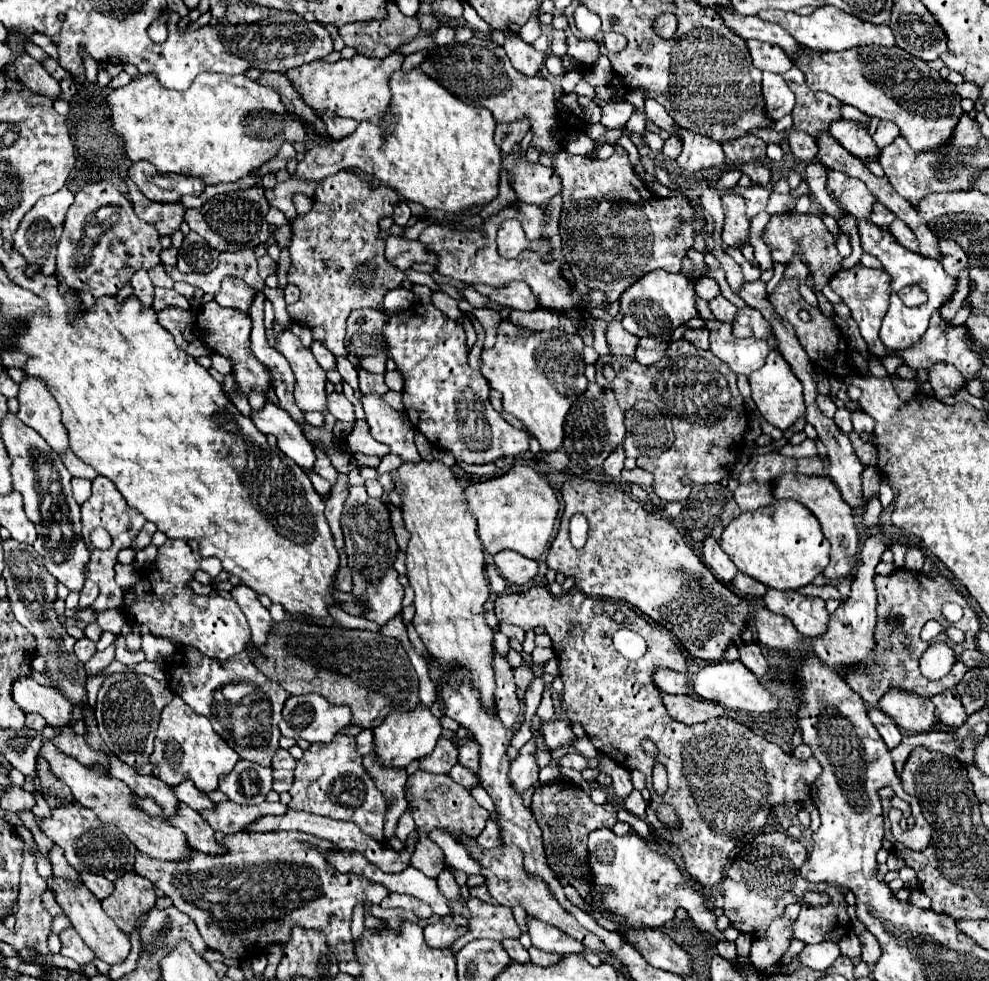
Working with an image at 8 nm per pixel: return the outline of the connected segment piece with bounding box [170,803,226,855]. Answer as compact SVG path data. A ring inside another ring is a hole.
M180 803L180 813L170 819L172 825L182 829L192 843L192 847L206 855L224 855L226 849L216 841L212 827L202 819L202 815L188 805Z

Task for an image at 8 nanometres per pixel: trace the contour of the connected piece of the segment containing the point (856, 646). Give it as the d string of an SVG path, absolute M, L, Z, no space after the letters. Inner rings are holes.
M878 533L866 539L864 547L860 549L858 555L858 569L856 569L856 579L852 585L852 593L848 597L848 601L840 603L840 607L830 613L828 619L828 629L824 635L814 637L812 639L812 649L816 651L816 655L828 663L830 669L834 669L838 673L838 669L848 667L848 665L858 665L860 661L866 661L874 649L874 627L876 627L876 589L874 589L874 567L880 563L880 555L886 551L886 543L888 539Z

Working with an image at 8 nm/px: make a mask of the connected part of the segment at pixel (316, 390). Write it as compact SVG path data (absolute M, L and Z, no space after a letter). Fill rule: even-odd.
M284 331L276 337L274 349L284 355L294 371L294 399L302 411L326 411L326 371L316 365L310 349L302 345L302 341L292 333Z

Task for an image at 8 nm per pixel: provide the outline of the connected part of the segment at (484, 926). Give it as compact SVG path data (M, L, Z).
M470 899L468 909L472 911L472 919L468 923L468 933L452 945L452 951L460 951L466 943L474 939L492 939L492 941L502 941L502 939L520 939L522 931L518 929L512 909L504 905L488 905L480 899Z

